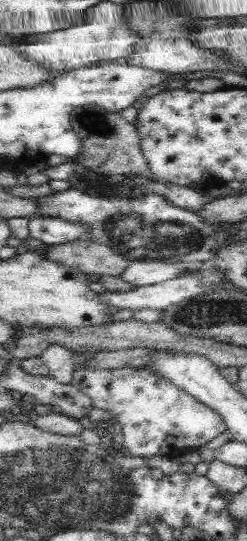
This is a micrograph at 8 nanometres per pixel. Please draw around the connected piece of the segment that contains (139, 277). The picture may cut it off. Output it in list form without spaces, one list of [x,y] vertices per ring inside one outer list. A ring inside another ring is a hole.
[[[129,260],[127,266],[118,277],[131,286],[147,286],[169,279],[177,278],[185,270],[185,264],[165,264],[164,262]]]

